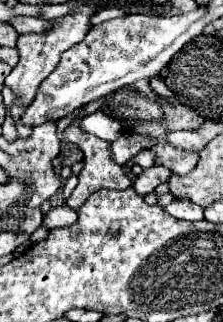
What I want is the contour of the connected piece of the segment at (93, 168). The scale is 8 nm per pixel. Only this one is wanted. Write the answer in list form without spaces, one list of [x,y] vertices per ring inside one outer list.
[[[68,126],[64,136],[68,142],[76,144],[84,152],[84,168],[78,174],[78,186],[74,188],[72,196],[66,202],[70,208],[78,210],[96,190],[130,188],[130,178],[110,156],[110,142],[94,138],[82,132],[78,126]]]

